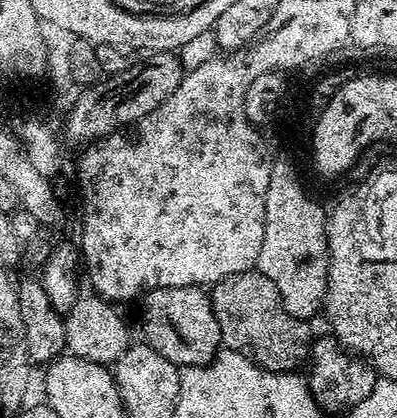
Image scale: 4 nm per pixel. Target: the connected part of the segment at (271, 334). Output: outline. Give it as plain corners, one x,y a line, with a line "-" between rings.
260,270
240,272
218,280
211,288
211,299
215,318
219,322
221,343
228,351
247,353
253,363
269,372
297,372
306,367
311,356
311,349
315,339
314,333
309,333
309,324
304,320
287,314
283,302
279,298
279,290
275,290
275,282
267,278

